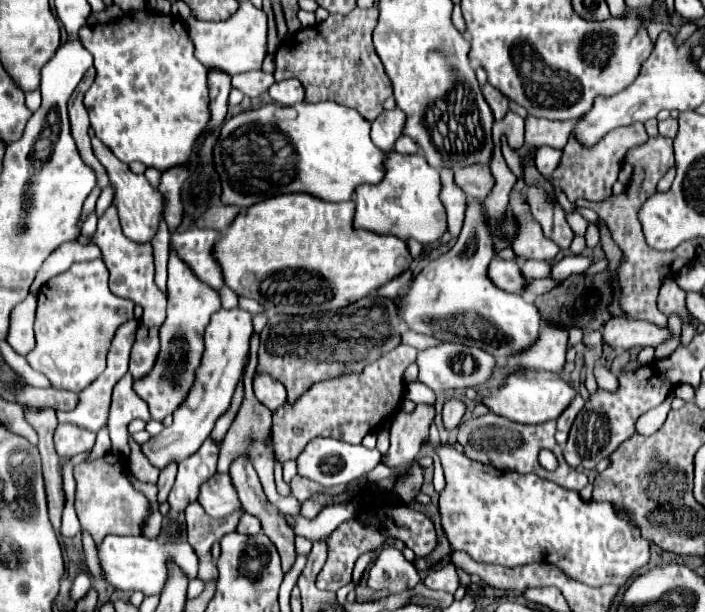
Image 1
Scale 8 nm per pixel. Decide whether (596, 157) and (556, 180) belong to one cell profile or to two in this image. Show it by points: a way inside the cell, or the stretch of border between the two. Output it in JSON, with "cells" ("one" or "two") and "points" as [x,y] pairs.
{"cells":"one","points":[[577,175]]}

